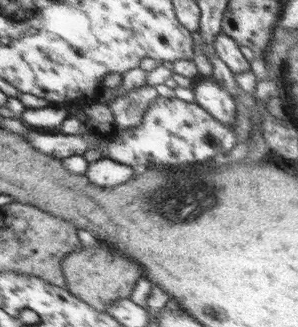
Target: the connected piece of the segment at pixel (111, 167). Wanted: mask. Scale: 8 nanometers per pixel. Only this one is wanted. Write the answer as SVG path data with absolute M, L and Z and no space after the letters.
M103 157L88 163L85 176L96 186L119 186L133 178L133 170L138 169Z

